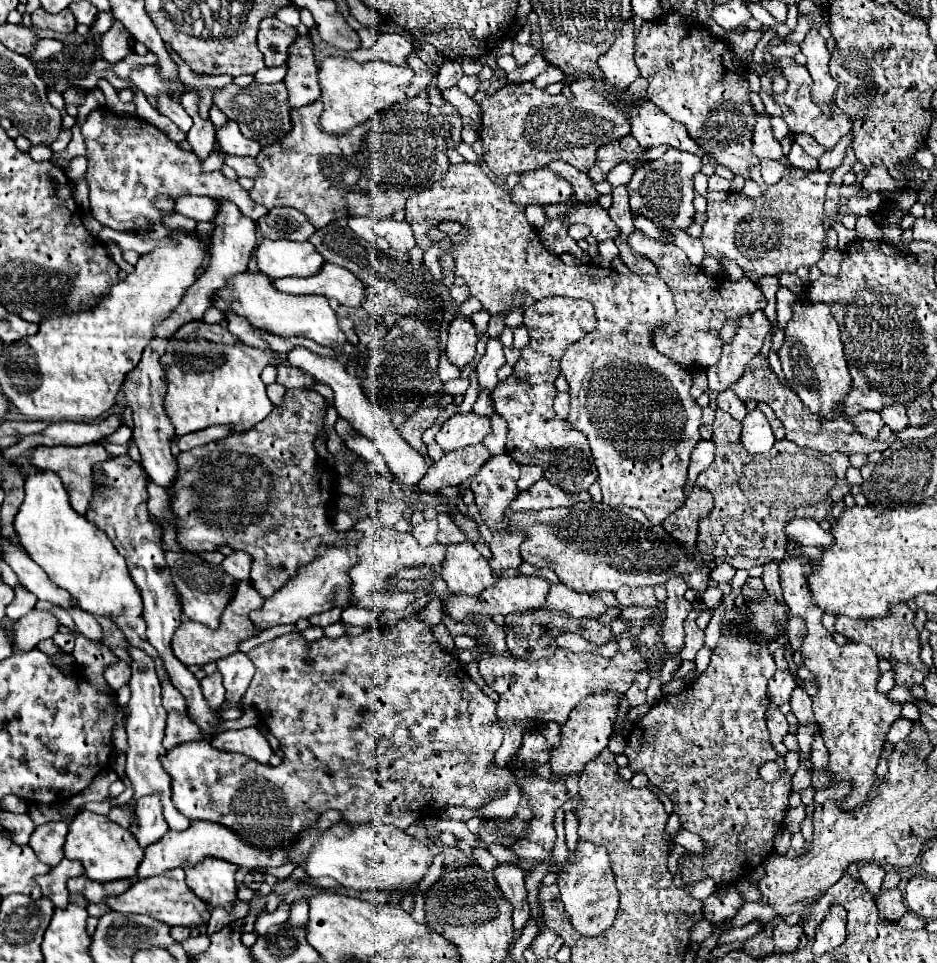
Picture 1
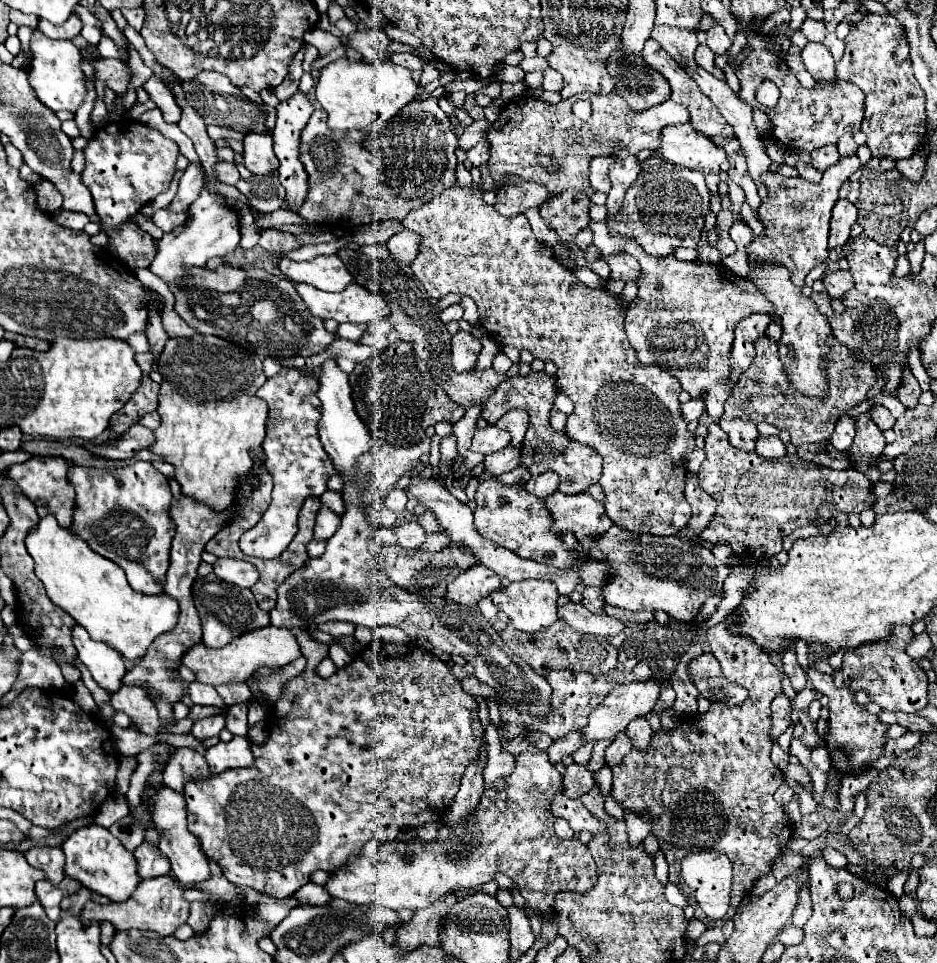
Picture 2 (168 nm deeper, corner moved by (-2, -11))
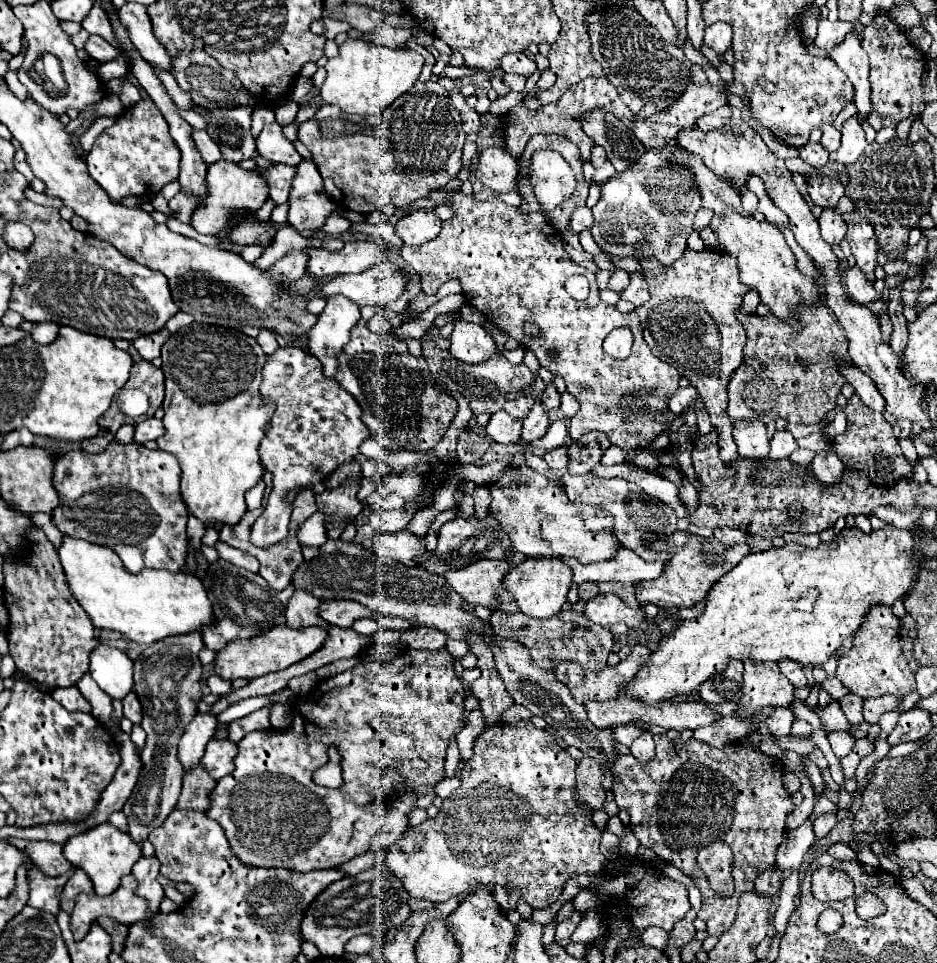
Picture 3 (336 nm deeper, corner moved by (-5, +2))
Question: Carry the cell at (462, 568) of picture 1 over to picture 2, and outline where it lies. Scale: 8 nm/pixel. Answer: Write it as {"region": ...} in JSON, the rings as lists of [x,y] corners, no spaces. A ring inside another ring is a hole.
{"region":[[[474,565],[468,571],[460,573],[450,585],[446,597],[466,605],[466,607],[476,607],[482,597],[488,597],[492,591],[502,587],[502,579],[486,569],[484,565]]]}

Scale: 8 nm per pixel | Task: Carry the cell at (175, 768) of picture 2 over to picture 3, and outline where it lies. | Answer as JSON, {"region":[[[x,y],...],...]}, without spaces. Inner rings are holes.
{"region":[[[197,764],[193,770],[183,774],[183,790],[177,808],[199,808],[205,812],[205,808],[209,808],[209,792],[215,784],[217,782],[209,776],[209,770]]]}

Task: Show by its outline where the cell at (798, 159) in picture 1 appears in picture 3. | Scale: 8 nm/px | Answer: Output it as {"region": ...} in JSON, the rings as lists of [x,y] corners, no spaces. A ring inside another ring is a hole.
{"region":[[[807,142],[803,148],[799,148],[799,156],[811,166],[825,166],[829,152],[825,152],[819,142]]]}

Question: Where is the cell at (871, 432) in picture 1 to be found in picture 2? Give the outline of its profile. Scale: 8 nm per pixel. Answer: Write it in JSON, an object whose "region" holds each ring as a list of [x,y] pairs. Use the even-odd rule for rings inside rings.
{"region":[[[860,413],[856,417],[856,437],[850,447],[850,457],[854,461],[854,469],[862,471],[868,479],[880,481],[880,469],[876,467],[882,459],[882,449],[886,439],[882,431],[874,425],[868,413]]]}

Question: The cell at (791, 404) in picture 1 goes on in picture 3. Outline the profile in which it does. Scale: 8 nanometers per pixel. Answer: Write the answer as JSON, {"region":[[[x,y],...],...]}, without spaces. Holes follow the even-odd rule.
{"region":[[[829,306],[805,308],[805,328],[801,328],[801,332],[793,332],[789,324],[777,320],[773,314],[741,316],[741,312],[737,312],[737,318],[747,332],[747,348],[745,364],[733,372],[727,386],[727,414],[731,418],[761,420],[767,424],[781,416],[797,424],[815,424],[835,408],[835,400],[847,384],[835,356],[841,356],[851,366],[853,362],[847,352],[849,340]]]}

